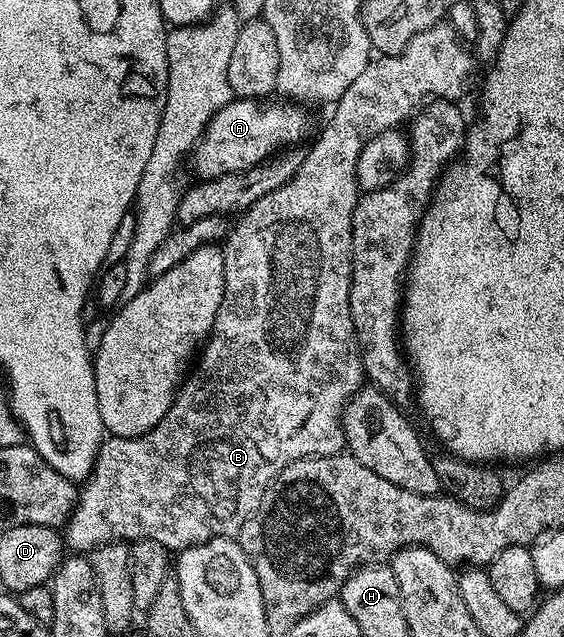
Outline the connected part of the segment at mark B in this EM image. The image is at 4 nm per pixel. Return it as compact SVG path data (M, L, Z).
M438 23L419 31L419 35L412 37L405 50L399 55L394 57L381 55L370 60L363 75L356 76L351 87L347 87L347 91L343 91L343 95L332 106L333 118L322 127L317 142L309 149L309 154L302 161L300 159L293 177L240 214L236 220L238 222L228 230L223 241L221 249L224 255L225 271L223 303L215 315L213 329L200 350L199 360L196 362L197 370L195 370L195 365L192 372L184 378L183 384L177 390L177 396L173 399L173 406L167 411L167 415L163 415L163 419L159 419L159 423L151 431L138 437L109 435L102 440L97 452L97 461L80 486L77 506L74 507L63 529L63 540L74 554L88 555L94 549L112 541L132 543L151 539L155 543L163 543L163 547L167 550L180 551L216 537L236 538L241 532L243 523L259 507L263 495L268 491L274 479L292 461L302 461L305 457L335 457L345 449L345 432L341 426L341 413L345 410L349 398L363 385L361 350L357 348L357 332L351 319L351 303L349 302L351 263L353 262L351 227L359 196L357 188L359 151L363 151L365 144L375 135L388 129L396 129L408 122L413 114L430 99L460 102L460 97L468 91L469 80L473 77L473 61L475 62L475 57L470 46L458 37L449 23Z

